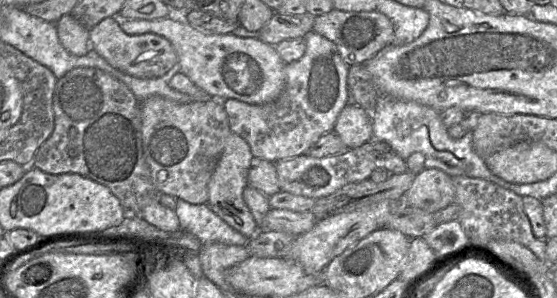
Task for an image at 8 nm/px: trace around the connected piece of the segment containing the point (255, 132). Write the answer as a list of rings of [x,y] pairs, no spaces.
[[[313,31],[309,32],[305,39],[306,52],[299,60],[286,64],[286,84],[276,100],[260,105],[236,99],[222,101],[231,132],[249,144],[254,157],[275,163],[305,154],[321,136],[333,131],[338,115],[349,102],[347,77],[350,66],[342,60],[335,44]]]

